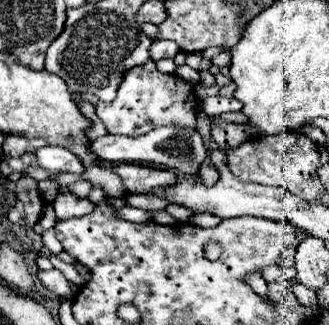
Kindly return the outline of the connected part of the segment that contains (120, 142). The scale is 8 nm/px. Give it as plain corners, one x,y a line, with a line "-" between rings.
155,128
149,134
141,138
129,138
129,136
113,136
107,134
95,142
91,142
89,152
97,162
111,162
111,164
121,164
123,160
139,160
139,162
153,162
153,164
163,164
167,168
175,168
183,174
197,174
201,162
207,158
203,140
197,130
193,128

